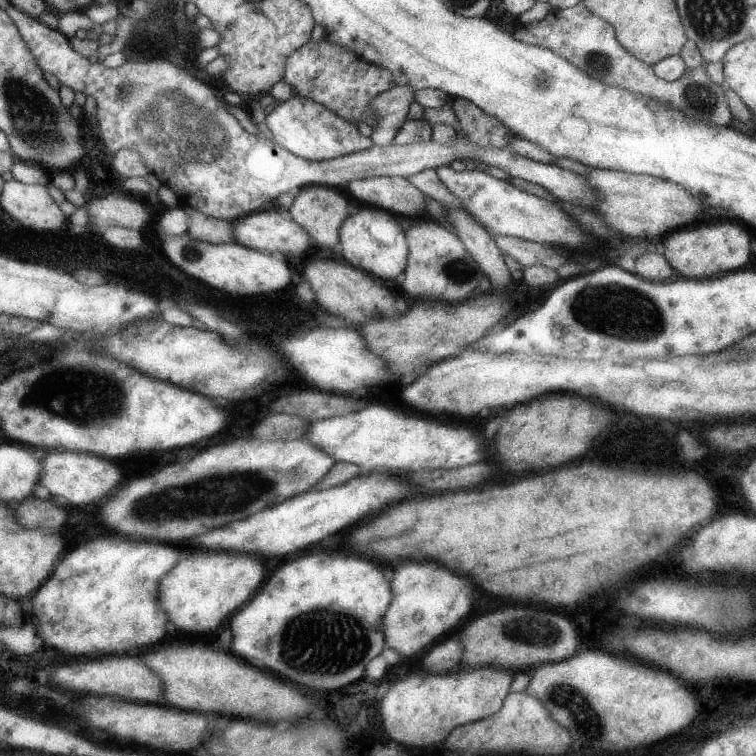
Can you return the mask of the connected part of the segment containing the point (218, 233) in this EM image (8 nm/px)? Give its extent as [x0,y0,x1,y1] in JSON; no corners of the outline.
[184,207,233,244]

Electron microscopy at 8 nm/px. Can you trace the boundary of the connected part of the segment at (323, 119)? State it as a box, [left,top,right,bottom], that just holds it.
[265,94,374,162]

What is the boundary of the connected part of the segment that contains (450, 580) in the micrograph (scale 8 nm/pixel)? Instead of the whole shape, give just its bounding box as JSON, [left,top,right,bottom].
[381,560,475,658]

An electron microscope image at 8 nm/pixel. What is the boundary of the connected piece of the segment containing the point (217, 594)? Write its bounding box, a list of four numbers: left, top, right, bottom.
[158,548,267,632]

